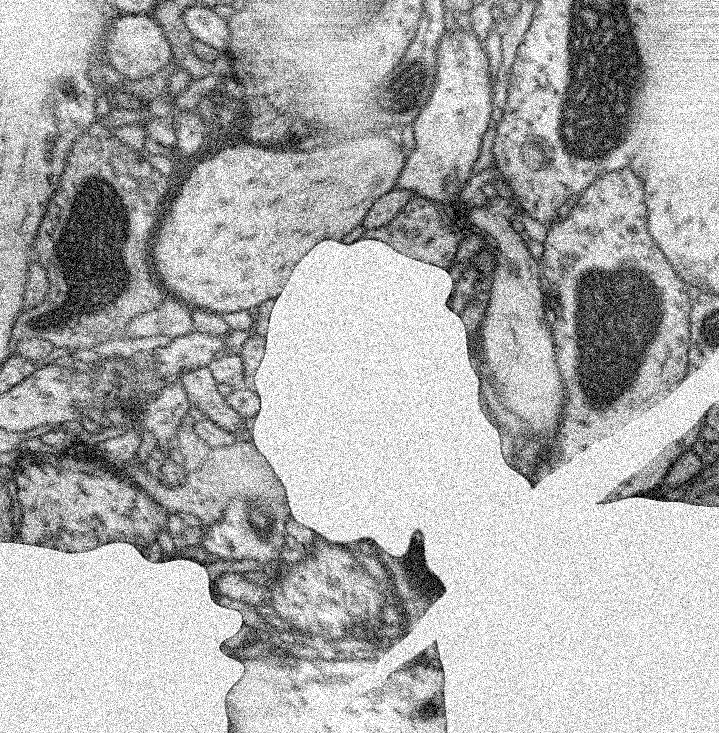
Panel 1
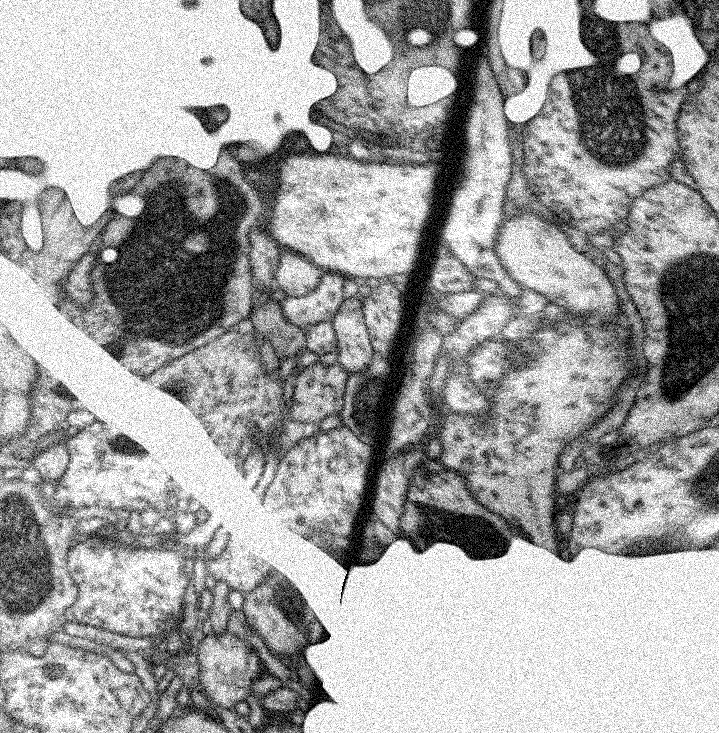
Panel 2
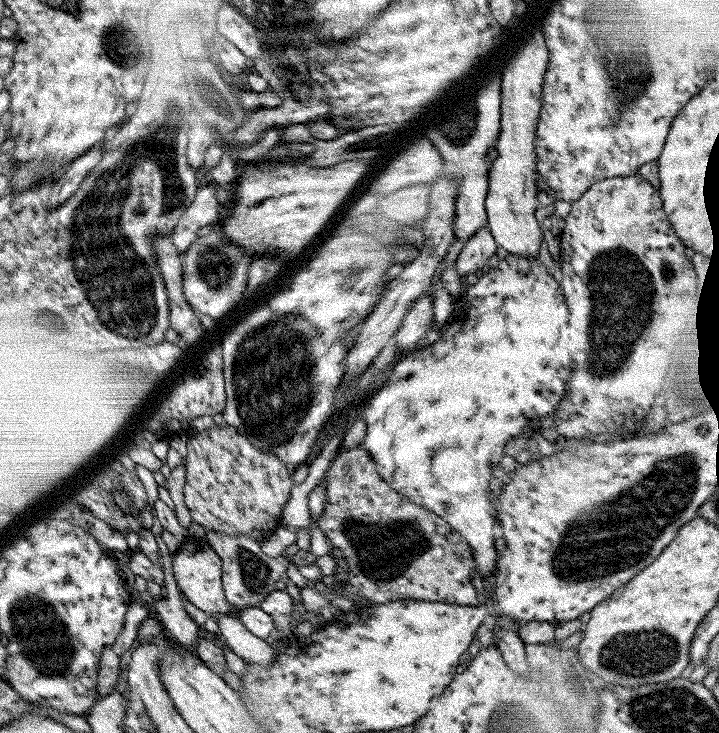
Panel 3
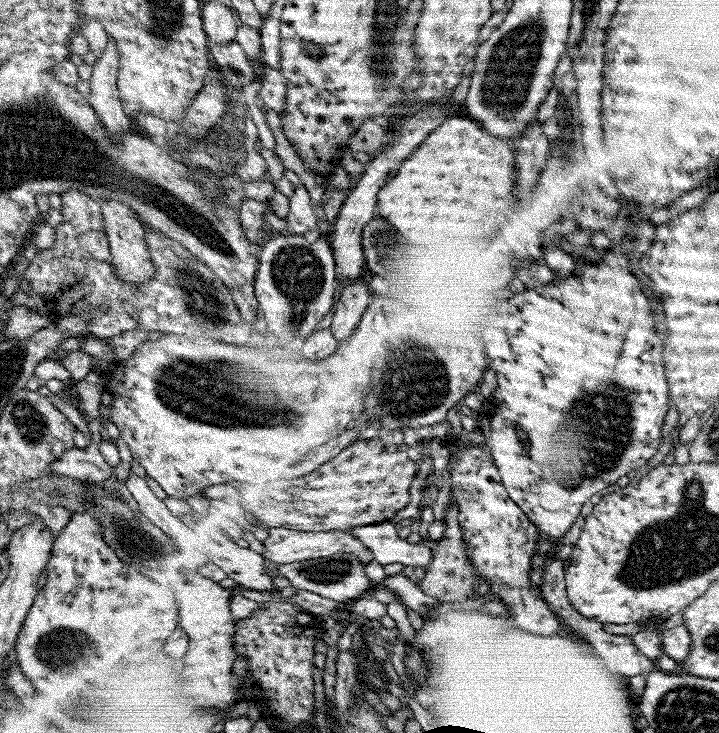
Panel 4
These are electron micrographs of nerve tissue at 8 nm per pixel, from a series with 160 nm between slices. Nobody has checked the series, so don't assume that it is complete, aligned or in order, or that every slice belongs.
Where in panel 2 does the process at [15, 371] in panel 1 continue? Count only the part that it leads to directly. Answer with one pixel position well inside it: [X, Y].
[50, 463]

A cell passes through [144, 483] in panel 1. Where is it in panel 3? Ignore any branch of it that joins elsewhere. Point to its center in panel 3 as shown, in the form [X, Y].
[233, 487]

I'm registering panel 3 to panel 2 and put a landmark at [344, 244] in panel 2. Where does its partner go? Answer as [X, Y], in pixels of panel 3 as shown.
[273, 241]

